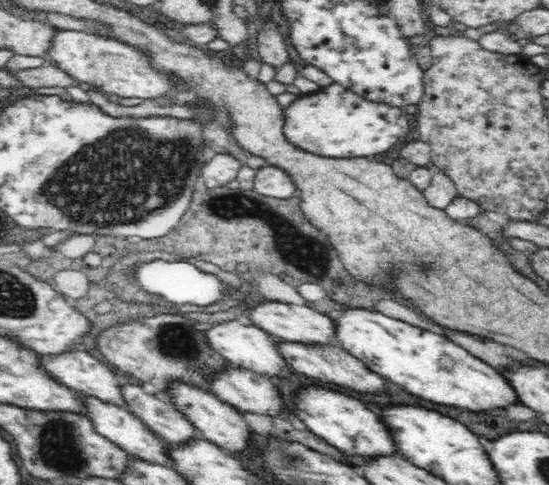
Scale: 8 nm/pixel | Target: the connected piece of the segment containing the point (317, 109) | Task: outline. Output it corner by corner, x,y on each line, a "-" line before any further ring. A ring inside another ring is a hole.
332,84
312,95
301,94
282,108
284,137
308,153
326,158
355,158
380,154
410,137
409,114
385,102
374,102

